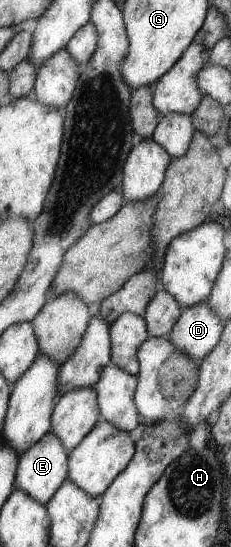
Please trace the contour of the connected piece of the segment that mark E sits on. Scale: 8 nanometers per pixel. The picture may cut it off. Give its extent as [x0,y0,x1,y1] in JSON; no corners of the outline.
[16,432,68,505]

